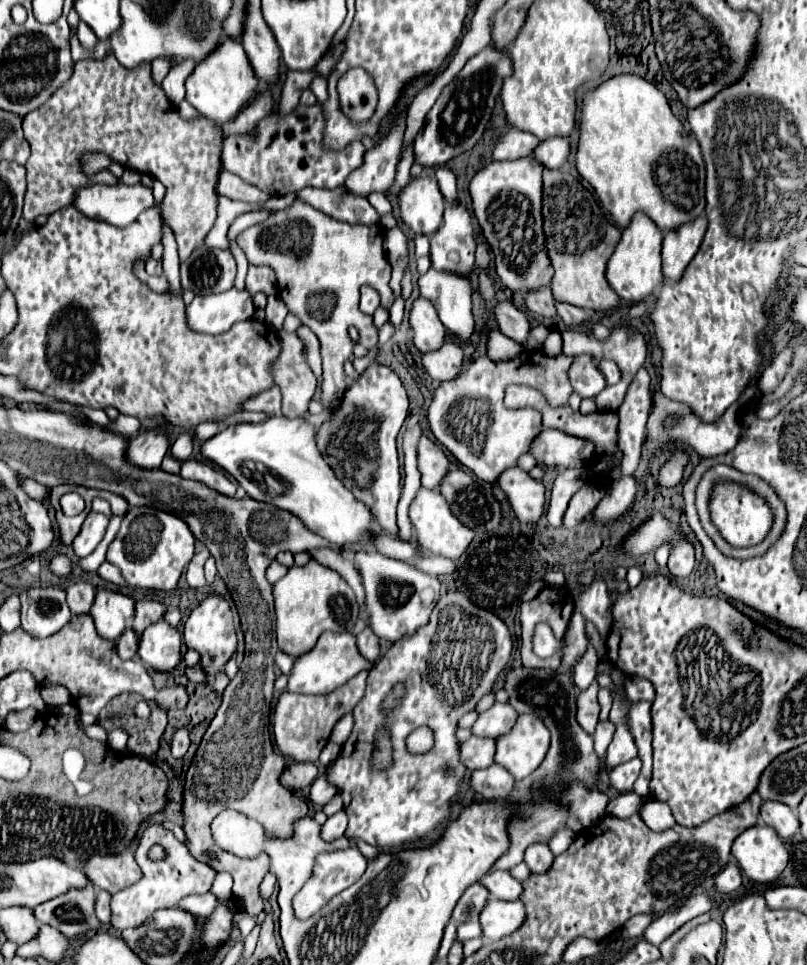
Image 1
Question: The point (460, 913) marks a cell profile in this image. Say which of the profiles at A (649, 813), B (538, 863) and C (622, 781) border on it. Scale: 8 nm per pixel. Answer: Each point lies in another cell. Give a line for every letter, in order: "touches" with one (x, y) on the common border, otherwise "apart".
A: apart
B: apart
C: apart

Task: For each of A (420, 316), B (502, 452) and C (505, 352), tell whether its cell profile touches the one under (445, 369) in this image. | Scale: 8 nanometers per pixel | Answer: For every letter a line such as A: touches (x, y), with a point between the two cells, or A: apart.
A: touches (436, 350)
B: touches (452, 379)
C: apart

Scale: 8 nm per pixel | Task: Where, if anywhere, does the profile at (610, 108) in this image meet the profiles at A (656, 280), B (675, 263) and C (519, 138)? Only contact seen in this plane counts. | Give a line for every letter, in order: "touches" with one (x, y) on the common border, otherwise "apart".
A: touches (647, 217)
B: touches (684, 223)
C: apart

